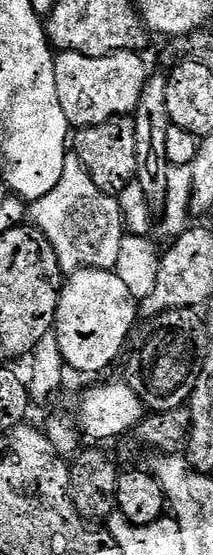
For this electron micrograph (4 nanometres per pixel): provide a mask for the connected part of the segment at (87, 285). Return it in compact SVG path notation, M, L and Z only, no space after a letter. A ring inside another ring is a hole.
M82 268L63 280L54 330L58 337L58 349L71 370L73 367L88 375L106 370L119 357L128 334L130 339L137 323L137 300L115 270Z

